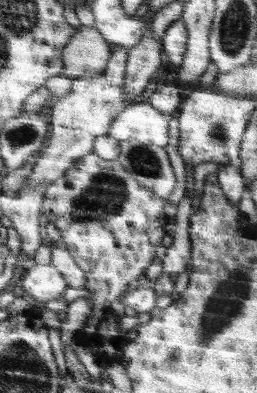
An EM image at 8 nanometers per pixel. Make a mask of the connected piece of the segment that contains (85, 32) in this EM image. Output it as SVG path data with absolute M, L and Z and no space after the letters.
M82 25L62 52L62 75L70 79L100 76L111 58L111 48L94 27Z

